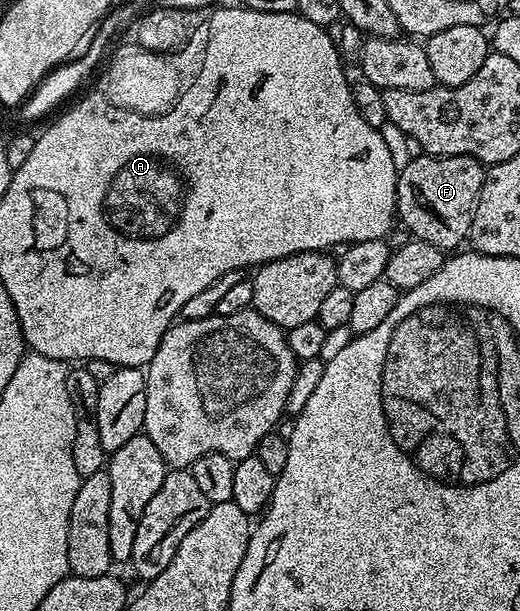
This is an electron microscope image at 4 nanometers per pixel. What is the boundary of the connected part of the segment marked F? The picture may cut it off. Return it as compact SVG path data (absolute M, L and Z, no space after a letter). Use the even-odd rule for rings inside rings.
M466 155L413 156L396 175L396 216L399 224L404 224L415 240L434 243L434 247L441 251L459 250L470 231L472 212L482 191L485 172L484 162Z

